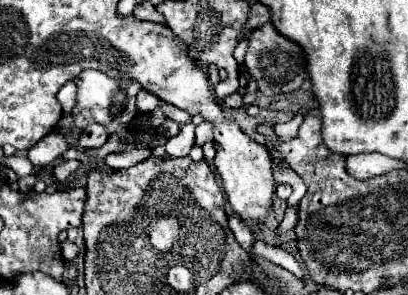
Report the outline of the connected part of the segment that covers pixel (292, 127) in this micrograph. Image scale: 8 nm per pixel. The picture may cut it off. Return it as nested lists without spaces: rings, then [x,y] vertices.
[[[300,112],[296,118],[292,118],[292,122],[276,124],[276,126],[274,126],[274,134],[276,134],[276,138],[278,138],[278,140],[290,140],[290,138],[294,138],[296,132],[298,132],[300,122],[302,122],[302,112]]]

